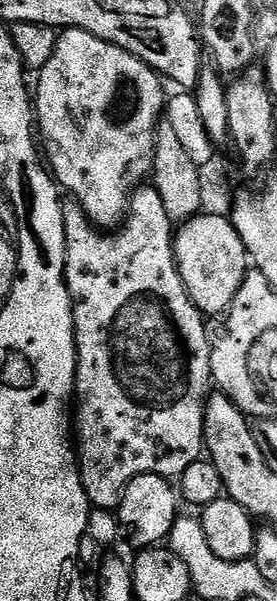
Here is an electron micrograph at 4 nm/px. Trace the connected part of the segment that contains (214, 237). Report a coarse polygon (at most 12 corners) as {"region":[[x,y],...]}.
{"region":[[230,218],[180,222],[173,254],[209,319],[228,313],[249,253]]}

